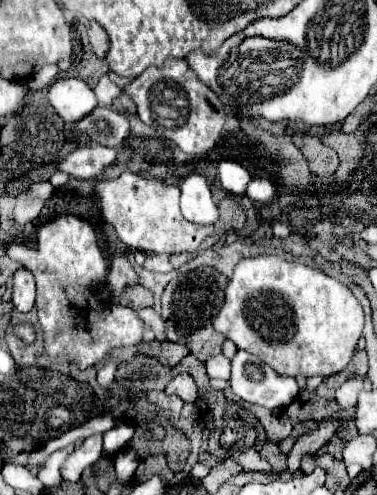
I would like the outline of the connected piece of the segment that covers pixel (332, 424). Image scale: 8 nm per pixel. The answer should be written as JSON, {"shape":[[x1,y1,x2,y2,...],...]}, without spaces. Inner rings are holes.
{"shape":[[326,419,320,423,320,427,316,431,298,437,292,451,288,453,288,471,296,473,300,469,302,455,314,455,322,445,326,445,330,441,330,437,336,433,336,429,338,429,338,421]]}

